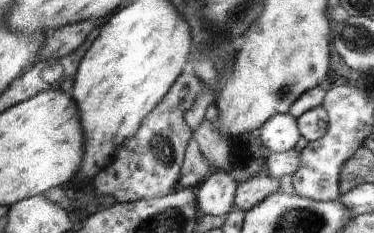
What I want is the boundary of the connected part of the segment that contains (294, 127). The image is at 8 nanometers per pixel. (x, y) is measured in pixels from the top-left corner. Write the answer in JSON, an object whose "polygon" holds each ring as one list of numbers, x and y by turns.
{"polygon":[[290,113,275,114,257,133,272,153,284,153,294,149,301,138,296,118]]}

